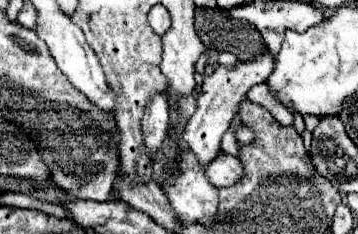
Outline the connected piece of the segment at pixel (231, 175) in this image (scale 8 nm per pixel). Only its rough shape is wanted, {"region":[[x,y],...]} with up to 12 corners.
{"region":[[220,152],[208,166],[214,186],[232,186],[242,176],[236,156]]}

